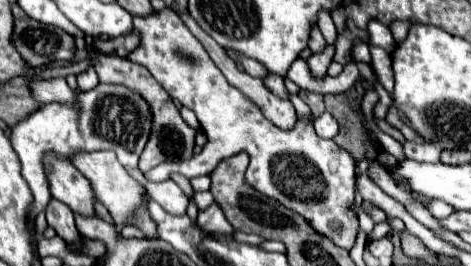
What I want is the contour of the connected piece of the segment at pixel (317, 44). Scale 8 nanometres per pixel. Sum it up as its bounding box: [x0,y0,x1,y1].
[308,28,326,53]

